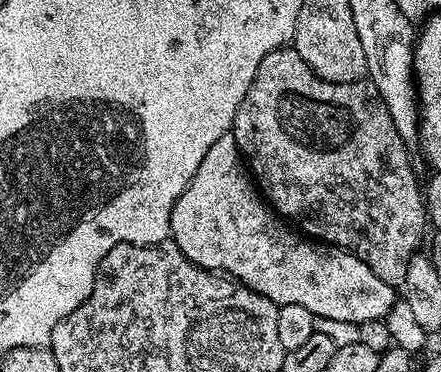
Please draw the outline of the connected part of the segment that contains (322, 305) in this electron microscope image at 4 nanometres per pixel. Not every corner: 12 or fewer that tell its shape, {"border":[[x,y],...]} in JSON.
{"border":[[233,134],[200,161],[170,239],[279,305],[385,320],[360,257],[299,233]]}

